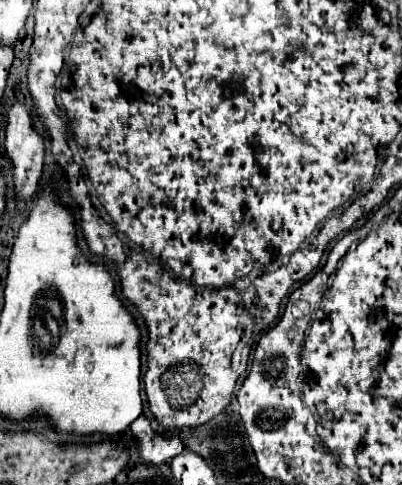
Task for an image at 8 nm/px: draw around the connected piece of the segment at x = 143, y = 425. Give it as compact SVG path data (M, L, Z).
M144 416L132 422L130 432L136 440L136 448L142 464L150 464L150 466L166 464L168 460L178 456L180 450L184 450L184 444L180 442L180 438L156 434Z

